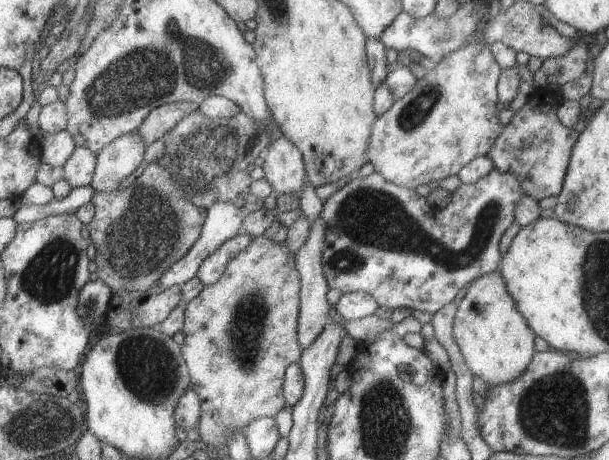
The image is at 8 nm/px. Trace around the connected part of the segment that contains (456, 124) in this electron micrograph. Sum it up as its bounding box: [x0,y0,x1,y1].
[365,42,503,190]

